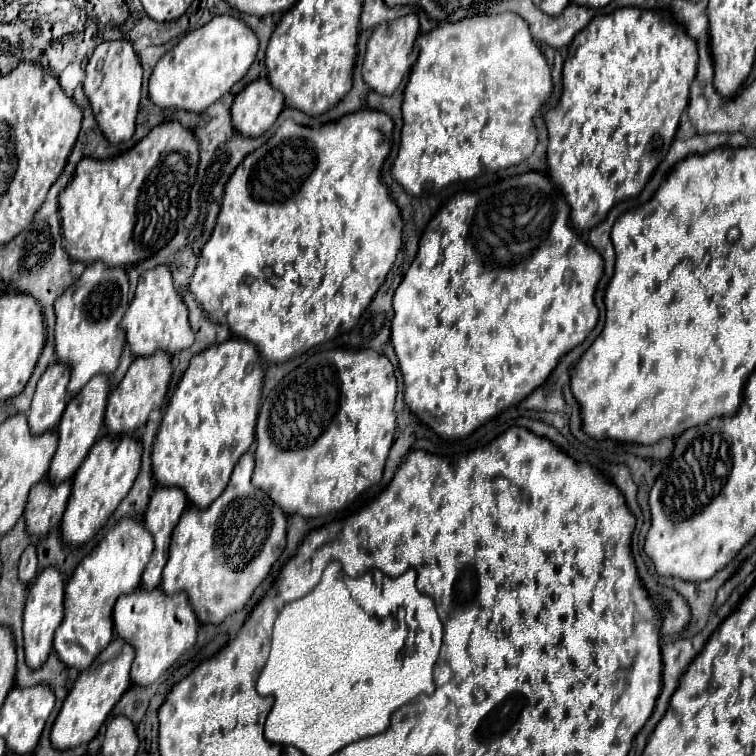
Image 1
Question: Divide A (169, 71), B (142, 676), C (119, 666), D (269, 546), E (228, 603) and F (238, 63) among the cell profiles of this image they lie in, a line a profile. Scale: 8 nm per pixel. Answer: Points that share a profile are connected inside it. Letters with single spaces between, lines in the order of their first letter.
A F
B
C
D E

